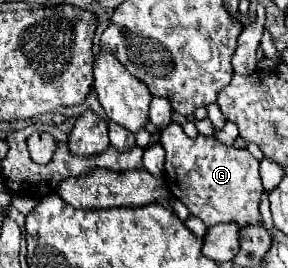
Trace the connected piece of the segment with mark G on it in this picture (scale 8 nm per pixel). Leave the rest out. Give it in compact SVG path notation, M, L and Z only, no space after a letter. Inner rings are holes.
M169 124L161 130L161 146L165 148L165 182L171 192L187 206L191 216L201 218L207 226L239 222L239 224L261 224L259 200L263 184L259 178L259 162L235 146L225 146L215 136L197 136L191 140L179 124Z

